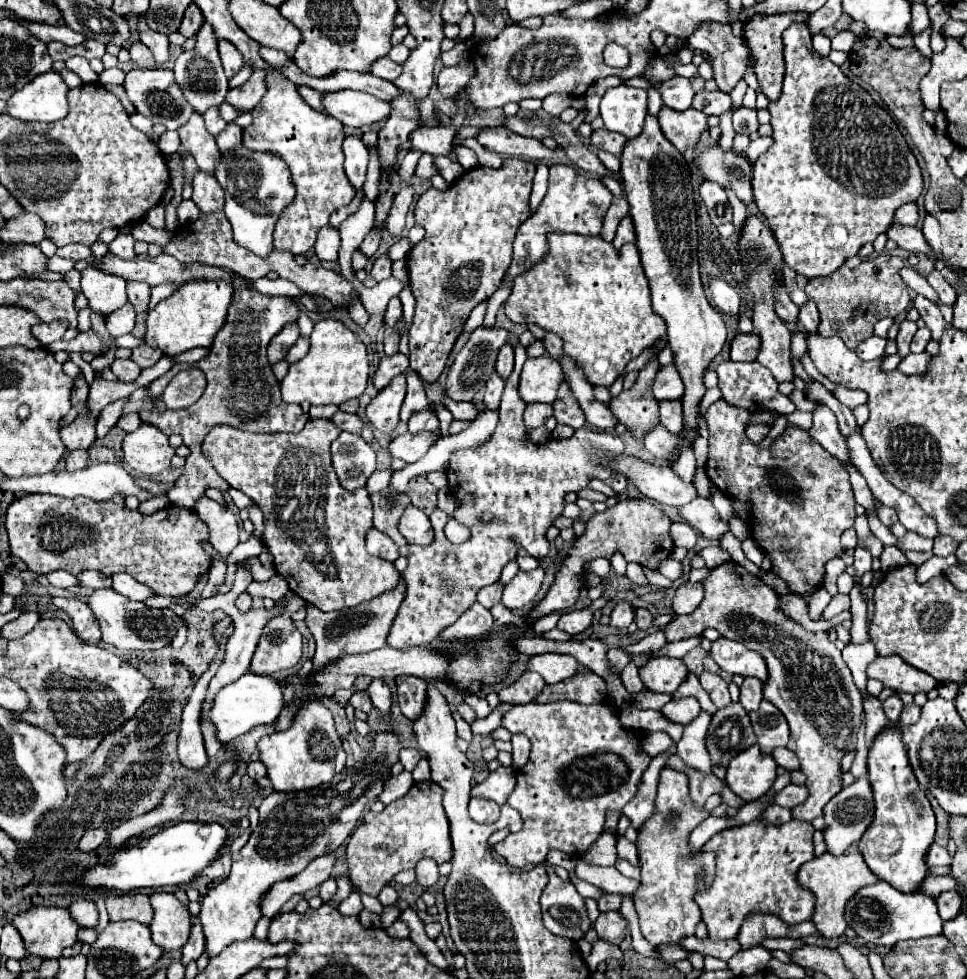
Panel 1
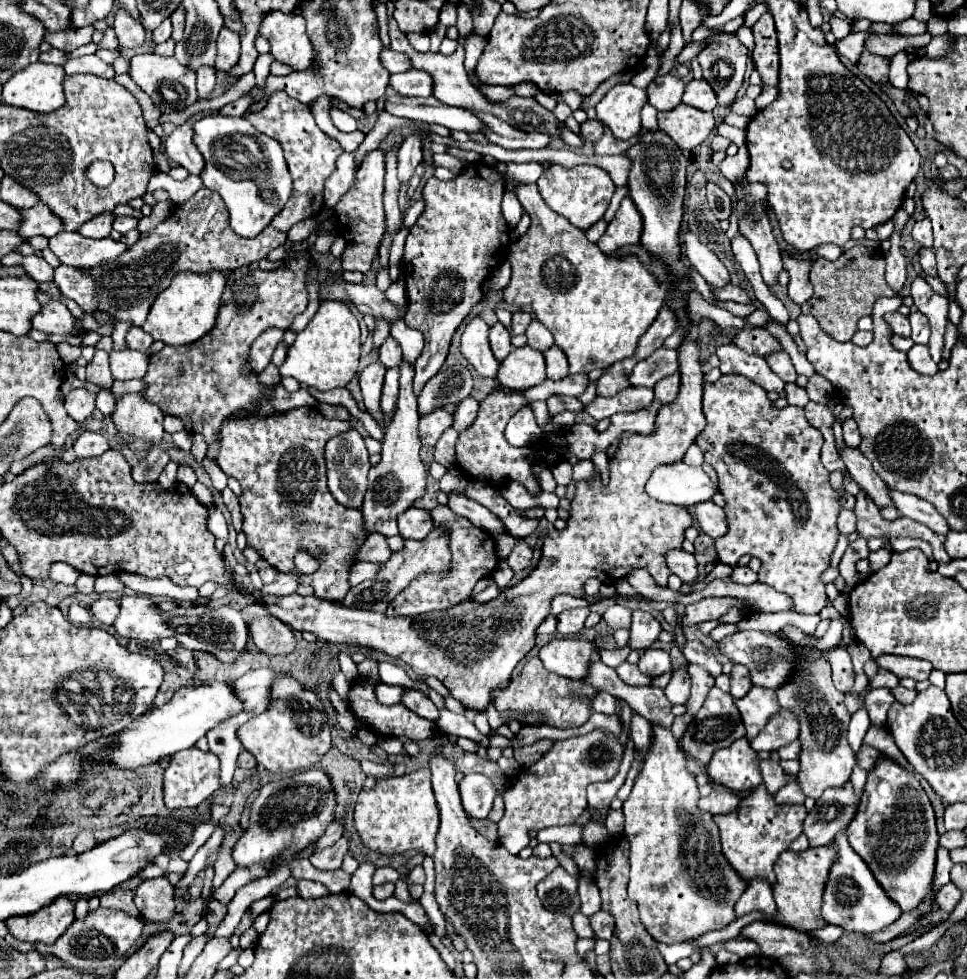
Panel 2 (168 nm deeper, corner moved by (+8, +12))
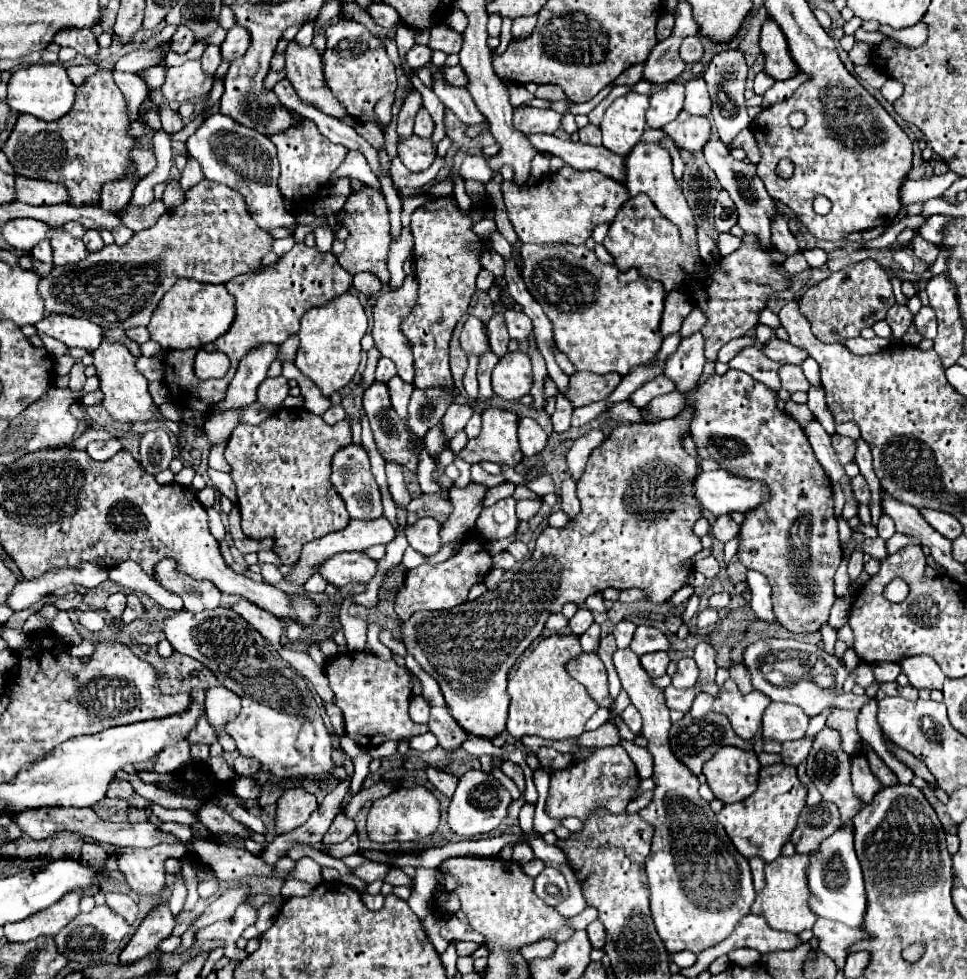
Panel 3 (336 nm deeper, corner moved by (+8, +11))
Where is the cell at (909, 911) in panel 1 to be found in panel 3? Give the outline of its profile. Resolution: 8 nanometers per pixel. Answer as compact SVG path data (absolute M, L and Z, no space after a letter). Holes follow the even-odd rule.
M853 821L841 825L811 855L811 867L807 879L811 889L809 905L813 913L817 913L819 917L841 921L847 927L855 927L855 929L863 927L863 913L867 911L867 895L865 895L863 871L853 849Z

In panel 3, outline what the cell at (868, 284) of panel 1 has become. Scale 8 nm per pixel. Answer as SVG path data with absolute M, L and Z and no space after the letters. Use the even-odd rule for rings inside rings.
M863 259L843 267L841 271L823 279L819 285L809 287L799 299L801 313L811 323L811 331L823 343L845 343L847 339L859 337L863 327L871 327L875 321L885 319L889 307L893 305L895 297L891 281L875 259Z

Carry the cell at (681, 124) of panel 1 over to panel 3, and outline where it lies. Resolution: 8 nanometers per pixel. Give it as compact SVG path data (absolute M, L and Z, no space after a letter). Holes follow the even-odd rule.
M681 111L675 121L663 127L663 131L675 141L679 149L697 153L709 141L711 123L707 117L697 117L697 115L689 115L687 111Z

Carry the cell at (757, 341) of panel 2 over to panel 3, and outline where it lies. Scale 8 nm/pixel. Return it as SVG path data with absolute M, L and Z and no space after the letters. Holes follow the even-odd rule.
M773 337L771 341L767 341L767 345L763 345L761 351L763 351L769 359L773 359L773 361L777 361L777 363L781 363L781 365L783 365L783 363L801 365L801 361L807 357L807 351L791 345L789 341L781 341L781 339L777 339L777 337Z

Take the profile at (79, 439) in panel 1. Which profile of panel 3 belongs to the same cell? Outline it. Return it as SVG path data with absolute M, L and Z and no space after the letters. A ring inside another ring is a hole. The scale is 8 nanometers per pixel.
M77 361L75 365L73 365L73 369L71 369L71 373L69 373L69 389L71 391L75 391L75 393L79 393L81 389L83 389L83 385L85 385L85 375L83 375L83 365L81 365L81 361Z

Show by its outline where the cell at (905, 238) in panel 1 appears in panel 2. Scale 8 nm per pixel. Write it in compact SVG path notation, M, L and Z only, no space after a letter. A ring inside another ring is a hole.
M923 218L921 222L915 222L915 226L913 226L913 240L919 242L921 246L927 246L927 248L933 246L933 234L931 234L929 218Z

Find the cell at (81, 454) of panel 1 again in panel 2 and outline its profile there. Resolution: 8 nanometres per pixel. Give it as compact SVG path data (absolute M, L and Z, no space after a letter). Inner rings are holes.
M83 432L75 444L73 444L73 452L77 458L89 458L89 456L99 456L103 452L109 450L109 442L103 434L97 432Z

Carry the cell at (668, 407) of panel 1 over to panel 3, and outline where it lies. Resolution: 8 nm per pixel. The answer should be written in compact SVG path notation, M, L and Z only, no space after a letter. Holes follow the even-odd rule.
M693 333L681 339L675 355L671 355L665 363L665 375L675 383L675 389L685 393L697 387L699 375L705 365L703 355L703 335Z

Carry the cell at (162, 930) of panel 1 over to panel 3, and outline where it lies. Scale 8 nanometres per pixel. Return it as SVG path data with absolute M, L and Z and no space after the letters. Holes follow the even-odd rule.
M183 844L159 845L151 849L117 849L119 871L127 877L131 889L141 897L157 897L165 889L163 863L171 854L184 858L187 851Z

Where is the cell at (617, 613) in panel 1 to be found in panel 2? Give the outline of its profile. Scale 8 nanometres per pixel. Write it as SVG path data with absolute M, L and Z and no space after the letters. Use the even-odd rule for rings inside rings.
M613 604L613 606L609 606L607 612L603 614L603 620L605 620L613 630L629 628L629 626L631 626L631 610L623 608L621 604Z

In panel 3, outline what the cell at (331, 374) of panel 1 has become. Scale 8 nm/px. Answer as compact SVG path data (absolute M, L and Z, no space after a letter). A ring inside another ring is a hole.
M343 293L323 307L313 307L303 315L299 329L299 351L295 357L297 369L309 377L319 391L329 397L345 387L357 373L361 361L361 339L367 331L367 315L359 299L351 293Z

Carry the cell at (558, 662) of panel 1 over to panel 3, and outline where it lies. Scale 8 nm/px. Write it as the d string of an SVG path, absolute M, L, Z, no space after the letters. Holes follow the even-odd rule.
M597 651L577 655L575 659L571 659L571 663L567 663L567 671L571 673L573 679L577 679L579 683L583 683L587 687L589 695L601 707L611 705L609 691L607 691L607 671L605 671L605 665L599 659Z

